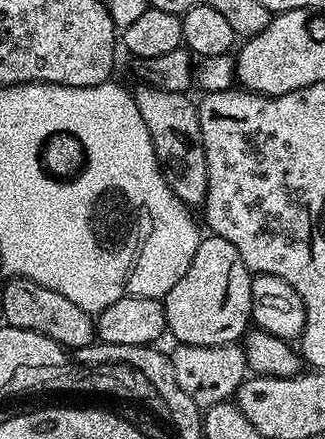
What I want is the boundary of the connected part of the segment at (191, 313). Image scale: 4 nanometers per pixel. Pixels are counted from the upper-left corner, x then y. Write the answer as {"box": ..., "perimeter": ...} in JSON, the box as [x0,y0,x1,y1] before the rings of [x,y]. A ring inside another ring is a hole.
{"box":[162,234,252,345],"perimeter":[[[207,234],[200,241],[196,257],[192,257],[192,265],[188,265],[184,277],[164,296],[162,308],[169,338],[174,338],[175,344],[184,345],[237,344],[252,323],[251,278],[251,271],[240,261],[240,253],[236,253],[236,245],[219,235]]]}

